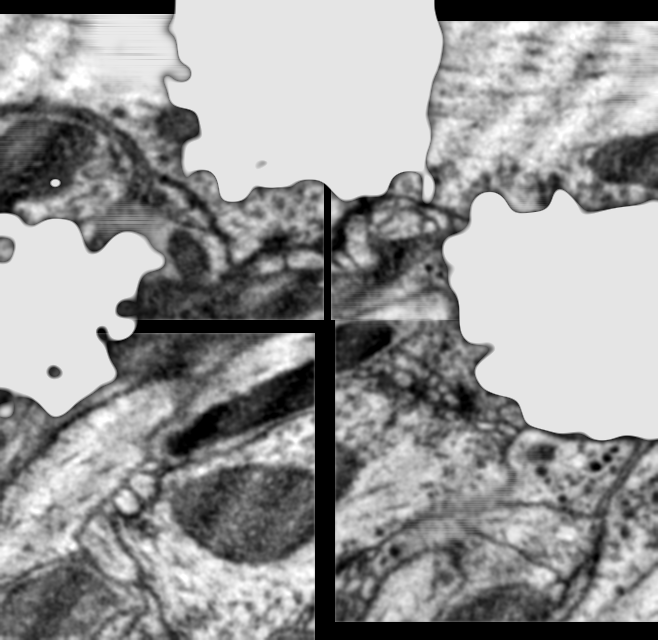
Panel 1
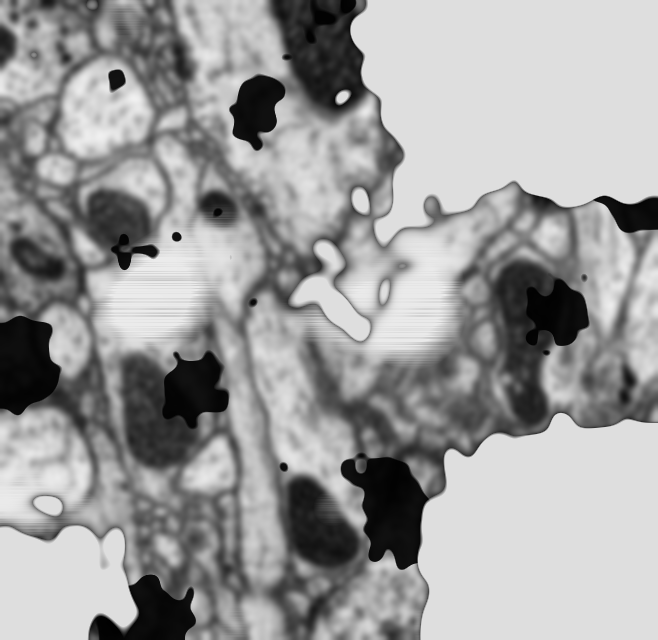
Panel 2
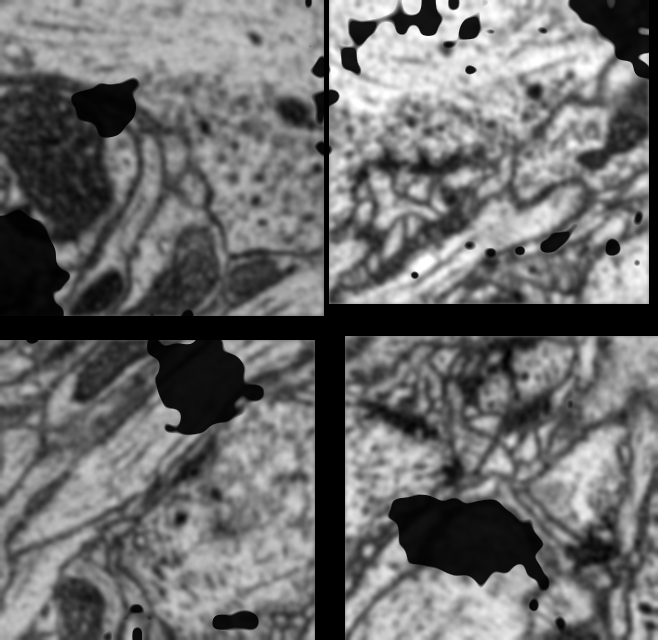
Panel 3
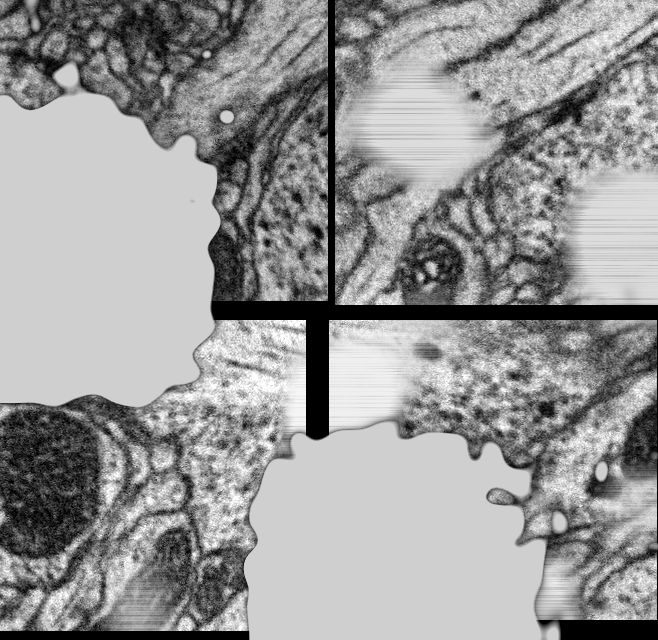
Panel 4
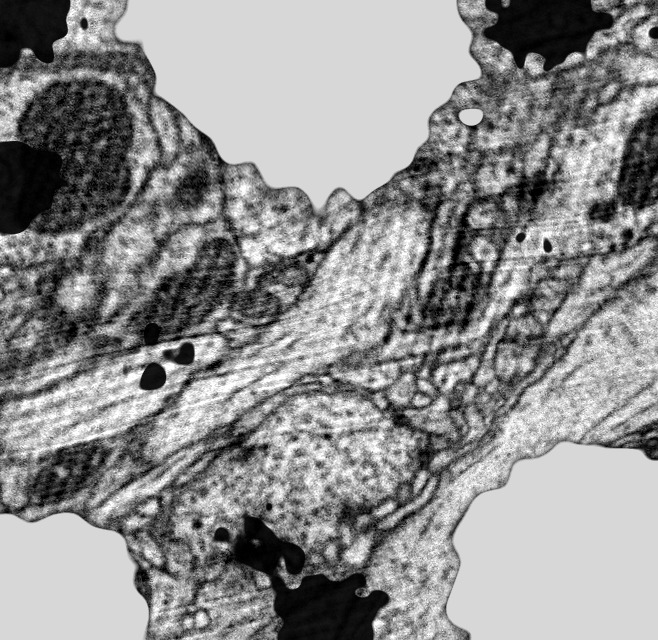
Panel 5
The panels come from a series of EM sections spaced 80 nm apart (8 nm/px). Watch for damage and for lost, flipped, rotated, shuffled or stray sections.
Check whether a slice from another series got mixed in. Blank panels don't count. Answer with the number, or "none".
2

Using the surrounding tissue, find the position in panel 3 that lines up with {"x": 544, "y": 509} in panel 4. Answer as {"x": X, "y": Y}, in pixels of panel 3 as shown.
{"x": 534, "y": 182}

